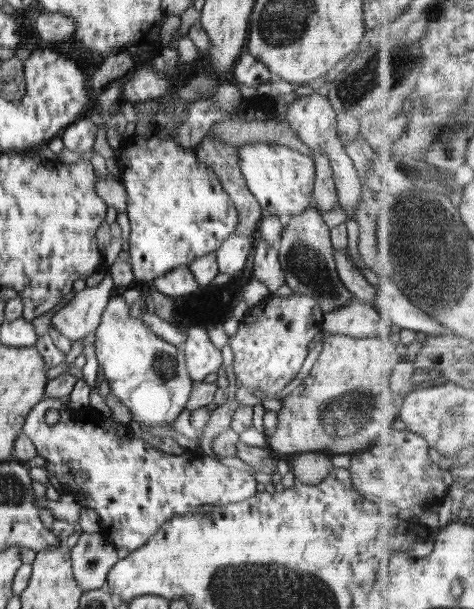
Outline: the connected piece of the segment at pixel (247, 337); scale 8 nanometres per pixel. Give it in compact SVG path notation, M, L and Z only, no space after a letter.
M294 293L287 297L267 297L248 310L228 343L233 351L233 373L237 387L260 389L273 397L296 377L307 357L309 343L322 331L324 313L313 296Z

